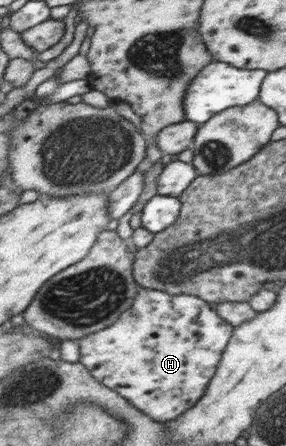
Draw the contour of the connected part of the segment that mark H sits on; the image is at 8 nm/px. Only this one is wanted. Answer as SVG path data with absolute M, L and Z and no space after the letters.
M143 288L137 293L133 307L124 312L114 325L100 332L87 335L79 340L81 343L82 354L81 362L90 369L93 376L97 378L98 381L101 381L104 385L110 387L110 389L117 390L117 392L126 397L133 406L141 409L149 416L152 416L154 421L162 422L164 424L178 419L204 397L205 393L208 391L210 381L213 380L213 377L217 373L217 367L221 364L223 353L226 351L234 331L234 326L228 323L225 318L217 312L214 305L207 300L198 297L197 294L172 294L166 290Z

